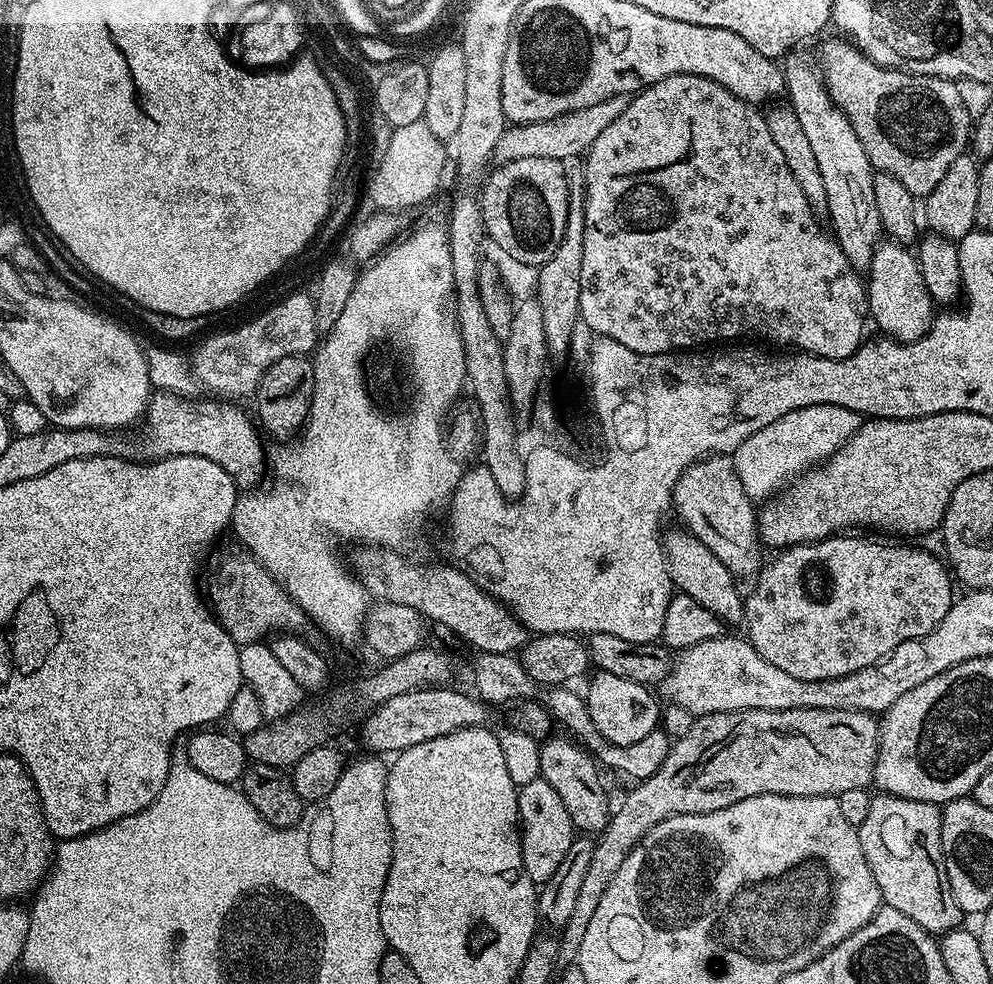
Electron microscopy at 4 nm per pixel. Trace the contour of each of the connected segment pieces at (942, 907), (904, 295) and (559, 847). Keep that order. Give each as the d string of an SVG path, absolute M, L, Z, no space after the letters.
M891 794L873 795L870 810L866 814L866 822L858 826L862 854L866 854L866 866L870 866L870 874L874 874L874 882L878 882L881 901L894 910L902 910L910 922L918 922L922 930L929 934L943 934L961 927L966 914L954 902L954 894L950 890L950 882L946 878L946 866L942 854L942 838L940 837L941 809L930 802L918 802L910 798Z
M888 238L876 245L871 266L866 270L866 312L876 319L885 337L913 344L928 333L934 319L934 301L922 278L919 259L907 247Z
M542 778L535 779L529 784L521 783L518 788L520 845L526 874L533 884L543 886L554 874L554 870L562 866L562 858L566 858L574 839L574 829L562 798L558 798L558 790L554 790L554 786L550 786Z

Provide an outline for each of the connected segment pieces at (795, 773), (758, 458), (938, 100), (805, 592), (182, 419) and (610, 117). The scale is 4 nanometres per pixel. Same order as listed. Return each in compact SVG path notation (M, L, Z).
M738 710L737 712L715 712L709 716L697 716L691 721L688 733L676 740L671 745L669 753L666 754L665 761L659 767L658 772L651 774L645 780L639 781L637 787L621 802L615 805L614 811L609 815L608 825L604 831L599 833L594 854L590 854L590 866L586 869L586 879L582 882L581 889L578 890L578 903L574 905L574 911L570 914L567 923L564 924L562 935L559 937L559 963L567 966L576 963L576 955L582 946L582 934L586 934L586 926L590 926L590 918L594 918L594 910L598 910L598 902L602 902L602 894L606 894L606 886L618 874L618 869L622 867L622 862L626 862L626 854L638 846L638 842L658 822L662 822L671 816L678 814L710 814L714 810L726 810L726 806L734 806L734 802L742 802L742 798L754 798L762 794L782 794L783 796L835 796L840 797L842 790L858 790L859 788L868 788L873 783L876 774L876 759L880 749L880 720L871 712L859 712L858 710Z
M823 404L794 410L778 418L778 422L766 426L766 430L758 430L758 434L746 438L746 442L742 442L742 446L738 446L734 453L736 469L746 494L754 502L775 497L796 477L803 476L808 469L828 460L858 431L861 423L857 413L842 406Z
M843 38L835 39L821 46L818 71L824 77L832 101L848 115L850 126L854 126L854 134L858 134L862 142L862 150L866 150L866 158L876 172L888 172L898 178L898 182L902 182L902 186L906 186L912 196L929 196L934 186L942 182L946 170L950 170L950 162L965 155L970 144L974 118L966 110L962 94L958 94L957 81L915 76L909 72L883 68L873 60L866 59L855 44Z
M837 534L829 536L827 540L818 540L811 544L795 544L792 548L783 549L777 555L780 557L755 577L756 585L753 586L752 593L747 593L744 601L743 627L748 628L746 633L748 643L754 646L754 650L758 650L758 654L762 654L762 658L766 658L766 662L771 662L773 666L778 666L778 670L786 670L786 674L802 678L806 682L842 678L846 674L854 674L854 670L862 670L862 666L877 664L898 646L902 646L902 642L930 634L930 630L934 630L934 626L938 626L938 622L946 618L946 610L950 610L950 606L954 603L954 595L952 596L954 576L949 565L939 555L936 557L934 553L927 552L924 548L911 548L908 545L911 543L908 542L879 544L876 540L863 540L860 536L863 535Z
M155 391L149 397L144 415L144 441L140 444L145 457L150 460L172 456L208 458L222 466L239 489L257 487L265 479L268 468L266 446L260 440L257 425L240 409L228 405L231 403L218 400L192 403L186 398L166 391Z
M615 96L606 98L606 102L598 102L598 106L586 106L586 110L577 112L567 112L564 116L559 116L546 122L534 122L533 124L514 124L505 127L502 138L498 138L495 159L500 164L505 164L518 158L554 158L561 162L572 162L577 158L583 157L587 153L589 146L626 110L628 96Z

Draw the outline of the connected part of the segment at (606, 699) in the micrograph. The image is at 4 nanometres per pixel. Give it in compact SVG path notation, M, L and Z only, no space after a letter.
M597 671L595 675L587 681L589 684L586 701L590 718L602 737L608 739L611 744L628 747L631 743L642 741L646 734L658 728L661 723L661 701L658 696L656 701L656 696L652 693L655 691L649 685L630 682L630 678L618 678L618 674L606 674L602 671Z

